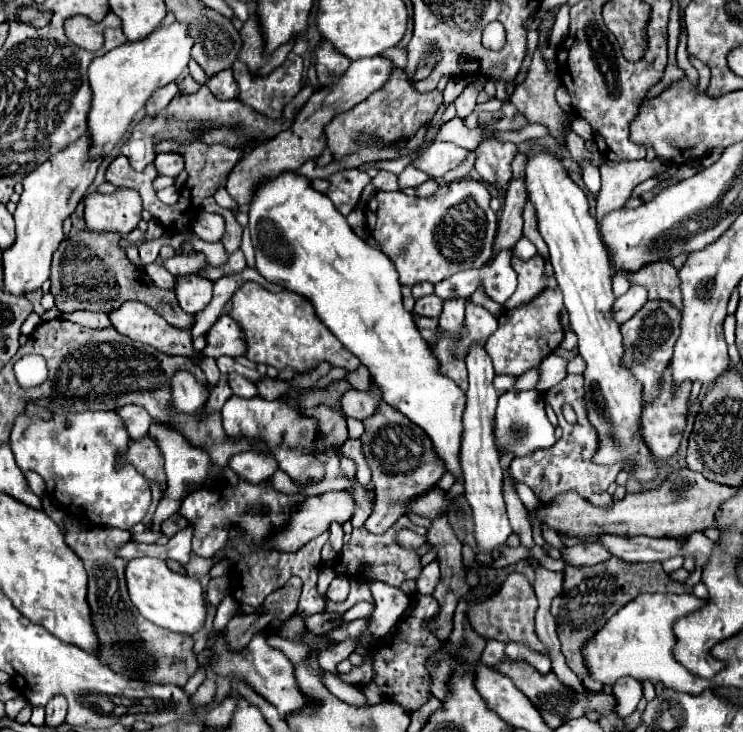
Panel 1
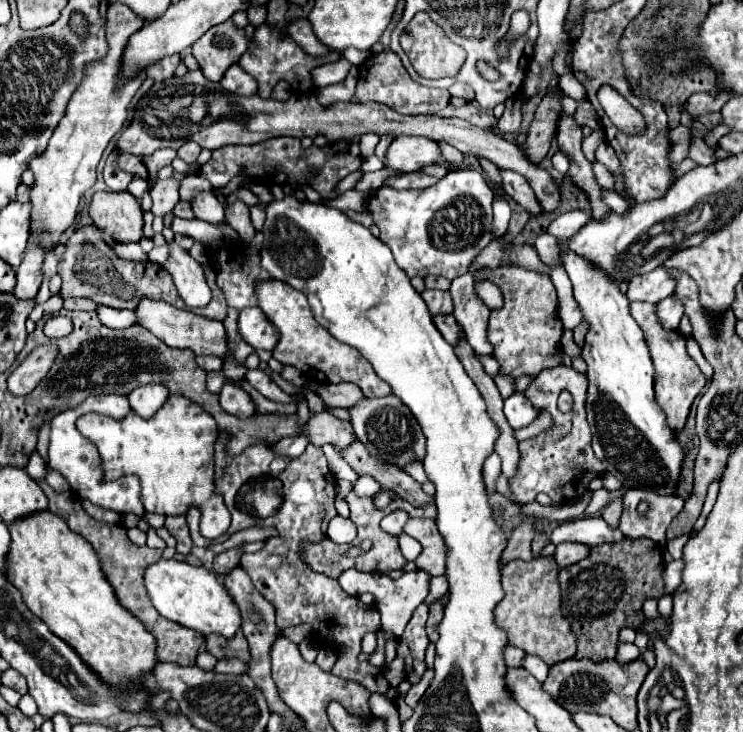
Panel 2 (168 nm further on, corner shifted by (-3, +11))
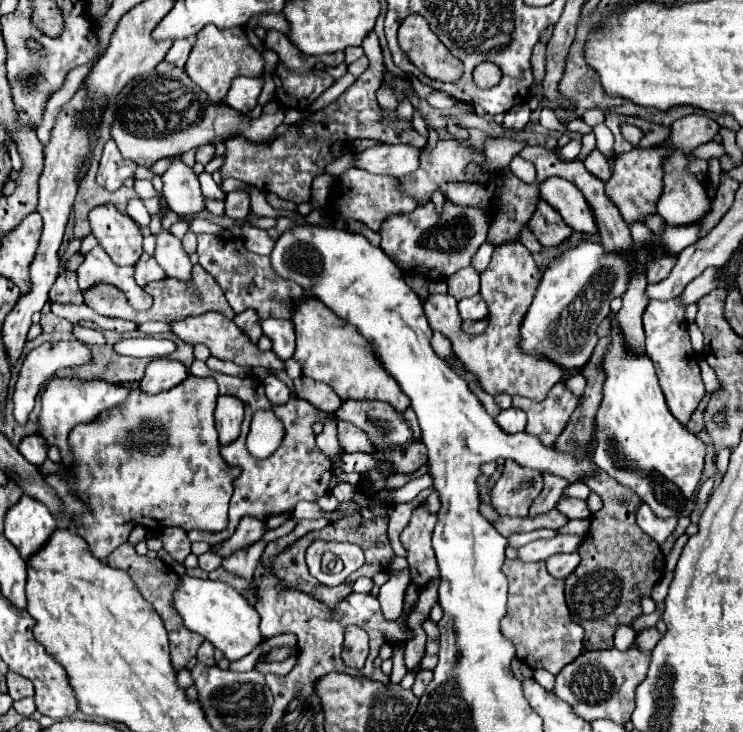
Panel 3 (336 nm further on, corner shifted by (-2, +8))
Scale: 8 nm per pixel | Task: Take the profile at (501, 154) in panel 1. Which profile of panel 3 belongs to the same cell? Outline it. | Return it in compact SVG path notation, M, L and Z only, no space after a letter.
M538 200L536 210L528 220L528 226L542 246L558 246L564 238L572 234L572 228L564 224L560 214L544 200Z

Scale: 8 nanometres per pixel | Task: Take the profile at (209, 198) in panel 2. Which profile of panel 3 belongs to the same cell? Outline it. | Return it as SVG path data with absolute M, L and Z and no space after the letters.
M174 162L162 174L162 182L164 182L162 194L168 202L168 208L174 210L176 214L180 214L182 218L200 214L206 210L206 204L204 204L206 198L200 190L198 176L186 164Z

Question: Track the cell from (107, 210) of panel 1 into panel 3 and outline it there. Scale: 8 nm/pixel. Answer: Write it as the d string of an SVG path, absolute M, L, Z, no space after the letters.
M102 204L88 214L92 234L100 246L114 260L114 264L130 266L136 264L142 254L142 232L140 226L114 204Z

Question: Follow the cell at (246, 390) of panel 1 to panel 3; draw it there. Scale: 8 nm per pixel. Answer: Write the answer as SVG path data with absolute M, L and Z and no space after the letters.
M268 376L264 380L264 390L272 404L286 404L286 400L290 400L290 392L288 392L286 384L280 382L276 376Z

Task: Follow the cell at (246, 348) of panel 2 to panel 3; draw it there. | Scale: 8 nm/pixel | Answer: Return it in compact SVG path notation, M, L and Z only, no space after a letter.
M246 310L246 312L242 312L242 314L236 314L234 324L236 324L246 336L250 336L250 340L254 340L254 342L258 342L258 338L262 336L262 330L260 330L260 326L258 326L258 314L256 314L254 310Z

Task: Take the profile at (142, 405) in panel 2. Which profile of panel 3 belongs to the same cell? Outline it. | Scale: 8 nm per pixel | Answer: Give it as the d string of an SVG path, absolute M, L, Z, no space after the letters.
M156 358L148 364L146 374L140 382L140 390L144 394L160 394L174 388L184 378L186 378L186 368L180 362Z

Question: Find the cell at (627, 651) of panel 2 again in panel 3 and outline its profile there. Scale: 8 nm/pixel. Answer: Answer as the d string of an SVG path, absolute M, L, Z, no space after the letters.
M618 628L616 634L614 634L614 646L618 650L626 652L634 644L634 638L636 638L636 632L632 628Z

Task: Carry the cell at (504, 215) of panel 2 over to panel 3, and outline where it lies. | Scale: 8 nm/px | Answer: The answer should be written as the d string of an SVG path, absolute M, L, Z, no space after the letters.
M486 240L486 242L482 244L482 248L478 248L478 252L474 254L472 266L474 266L478 272L486 270L486 266L488 266L488 262L490 262L490 256L492 256L492 252L494 252L494 244Z

